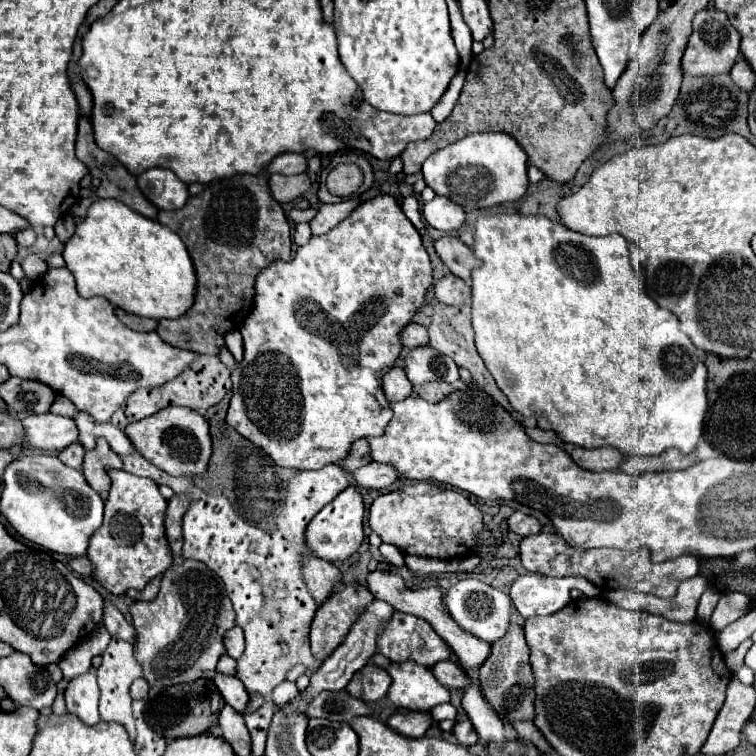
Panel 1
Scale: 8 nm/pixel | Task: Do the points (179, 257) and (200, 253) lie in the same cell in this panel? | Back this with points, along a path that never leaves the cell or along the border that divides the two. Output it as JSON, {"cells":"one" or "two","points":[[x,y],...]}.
{"cells":"two","points":[[157,219],[161,224],[164,224],[180,236],[180,239],[183,240],[189,251],[192,267],[195,269],[196,292],[193,305],[187,311]]}

